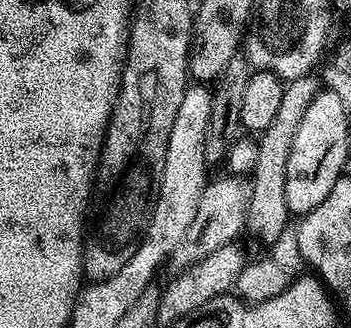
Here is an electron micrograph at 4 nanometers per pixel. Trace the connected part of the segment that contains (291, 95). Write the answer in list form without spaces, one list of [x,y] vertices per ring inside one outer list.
[[[298,77],[286,82],[283,94],[281,95],[281,108],[277,111],[276,117],[270,121],[269,127],[265,127],[263,133],[258,134],[259,146],[255,149],[255,170],[251,173],[249,180],[249,196],[247,199],[247,219],[245,222],[246,232],[251,232],[259,241],[275,241],[287,229],[287,204],[285,203],[285,171],[289,167],[289,151],[293,151],[293,138],[297,136],[297,126],[305,116],[303,110],[303,77]]]

